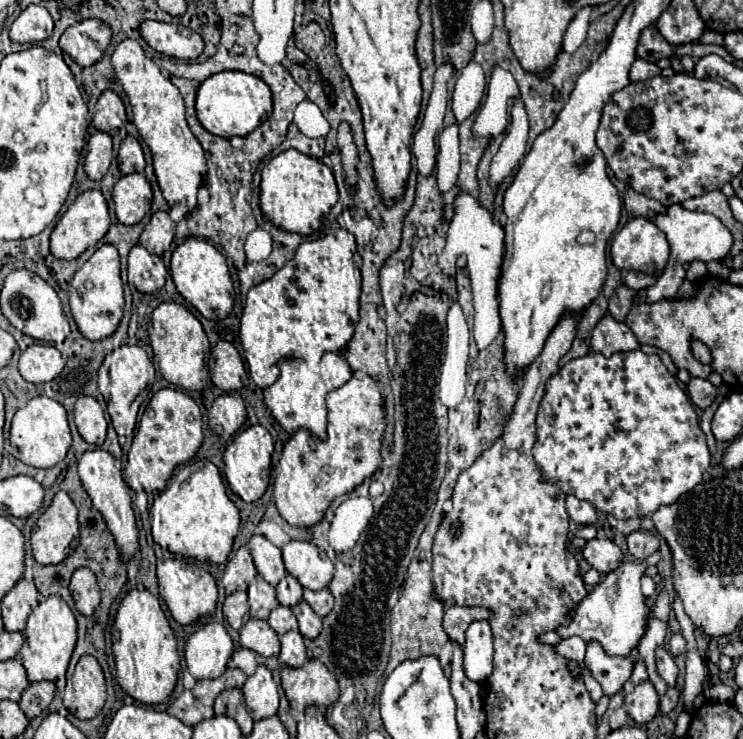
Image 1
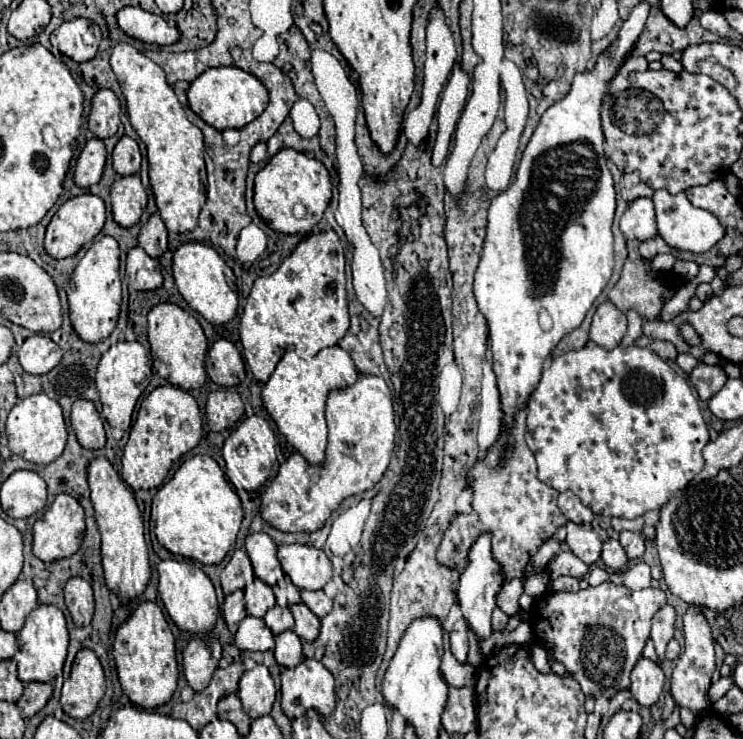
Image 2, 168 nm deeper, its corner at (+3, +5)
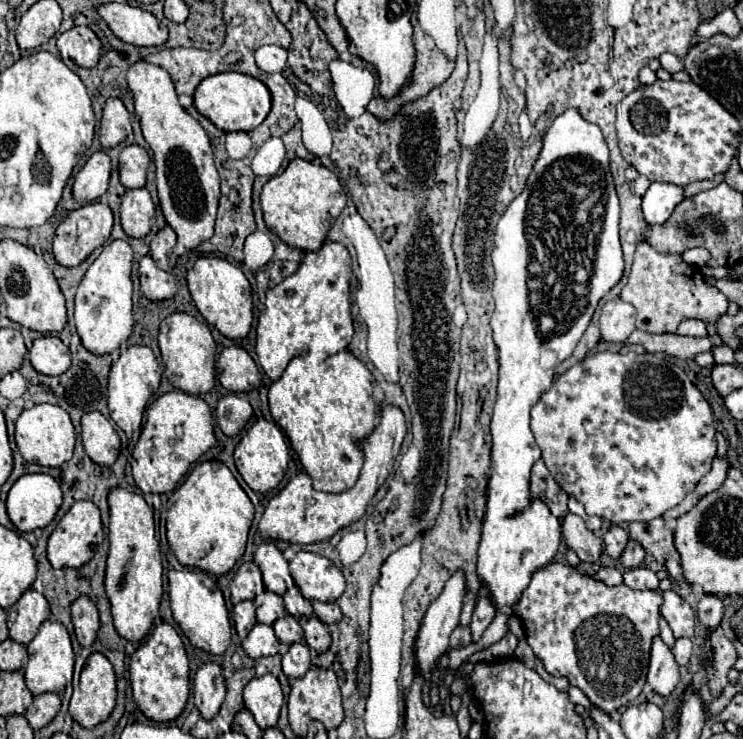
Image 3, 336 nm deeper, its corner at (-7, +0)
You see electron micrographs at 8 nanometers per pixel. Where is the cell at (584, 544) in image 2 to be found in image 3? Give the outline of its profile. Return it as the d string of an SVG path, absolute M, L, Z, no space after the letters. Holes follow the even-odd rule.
M567 514L567 518L563 520L561 526L563 526L563 540L569 544L571 550L577 552L577 556L583 562L599 560L599 556L603 552L603 540L597 538L579 516Z

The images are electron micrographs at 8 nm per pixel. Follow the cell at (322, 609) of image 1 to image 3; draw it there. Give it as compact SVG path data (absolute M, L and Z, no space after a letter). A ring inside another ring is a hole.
M315 600L313 608L315 608L315 616L319 616L319 620L323 620L325 624L341 620L341 608L335 602L317 602Z

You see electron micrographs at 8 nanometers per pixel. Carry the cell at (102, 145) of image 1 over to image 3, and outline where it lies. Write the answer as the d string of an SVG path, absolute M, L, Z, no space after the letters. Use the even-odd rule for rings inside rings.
M95 152L79 170L73 182L73 198L81 204L101 198L109 188L111 160L105 152Z

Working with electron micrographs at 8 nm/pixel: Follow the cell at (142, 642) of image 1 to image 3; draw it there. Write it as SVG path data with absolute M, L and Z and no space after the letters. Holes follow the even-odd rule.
M163 622L155 626L145 642L129 658L129 680L133 690L133 700L141 712L155 722L175 720L189 698L189 660L177 630Z

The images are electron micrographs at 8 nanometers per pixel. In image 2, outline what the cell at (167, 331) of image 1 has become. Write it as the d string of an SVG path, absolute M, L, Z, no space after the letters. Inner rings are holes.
M161 303L153 307L147 315L147 321L149 321L147 331L149 331L151 359L159 377L187 391L199 389L207 379L205 357L208 350L208 341L199 321L191 313L183 311L173 303Z

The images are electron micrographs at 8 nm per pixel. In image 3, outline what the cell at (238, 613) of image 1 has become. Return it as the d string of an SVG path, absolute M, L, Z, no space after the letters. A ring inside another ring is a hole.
M243 600L243 602L235 604L233 620L235 620L235 630L237 630L239 638L245 638L251 632L251 628L257 624L253 602L251 600Z

